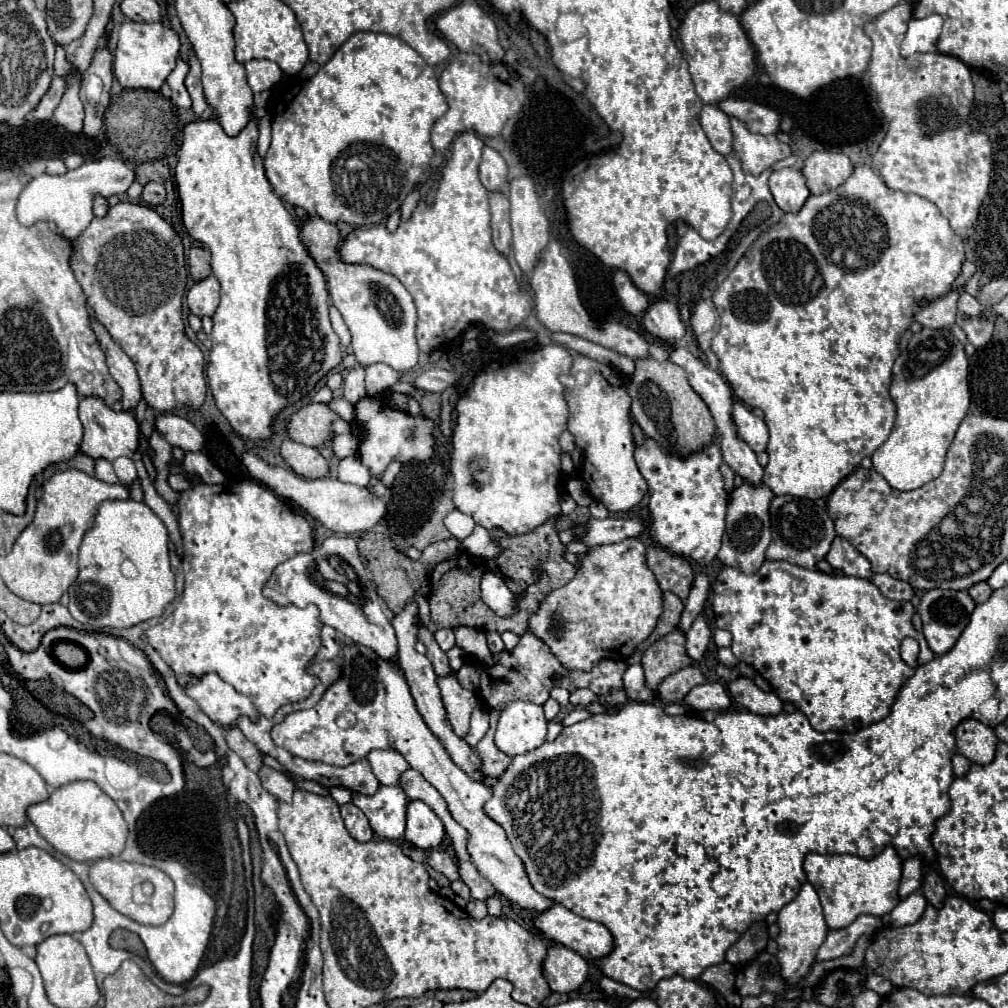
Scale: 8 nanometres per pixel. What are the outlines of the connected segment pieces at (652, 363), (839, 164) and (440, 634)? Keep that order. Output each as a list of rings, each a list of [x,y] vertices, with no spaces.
[[[652,357],[638,359],[628,393],[632,397],[632,415],[636,423],[642,427],[646,437],[654,439],[662,447],[664,453],[686,459],[704,451],[714,441],[714,417],[708,405],[690,387],[682,367],[676,367],[670,361],[658,363]]]
[[[816,151],[806,159],[802,169],[812,195],[820,195],[840,187],[854,171],[854,163],[844,153]]]
[[[438,629],[438,631],[434,633],[434,637],[436,637],[436,641],[438,641],[438,645],[440,645],[442,651],[452,649],[454,643],[456,643],[456,639],[454,639],[454,631],[452,631],[452,629]]]

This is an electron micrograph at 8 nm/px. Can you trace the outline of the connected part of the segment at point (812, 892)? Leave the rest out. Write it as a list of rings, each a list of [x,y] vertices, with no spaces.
[[[806,881],[796,899],[792,899],[788,905],[782,907],[782,911],[778,913],[778,925],[780,925],[780,935],[778,935],[778,961],[782,967],[782,975],[784,979],[788,979],[788,983],[796,985],[810,969],[810,965],[814,963],[814,955],[820,947],[820,943],[824,941],[824,935],[828,933],[828,925],[824,921],[824,913],[822,913],[822,905],[820,905],[820,897],[816,893],[816,887]]]

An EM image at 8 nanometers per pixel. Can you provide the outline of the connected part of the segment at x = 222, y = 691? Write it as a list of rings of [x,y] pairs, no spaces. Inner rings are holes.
[[[206,673],[204,677],[190,675],[184,693],[192,697],[214,723],[230,725],[236,723],[240,715],[248,715],[252,721],[258,719],[252,701],[246,695],[240,695],[232,685],[224,683],[216,673]]]

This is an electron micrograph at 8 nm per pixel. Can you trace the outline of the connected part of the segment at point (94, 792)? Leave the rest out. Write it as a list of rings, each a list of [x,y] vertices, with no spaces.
[[[74,781],[58,787],[46,801],[28,807],[28,819],[56,851],[76,861],[118,857],[128,837],[128,825],[118,805],[92,781]]]

